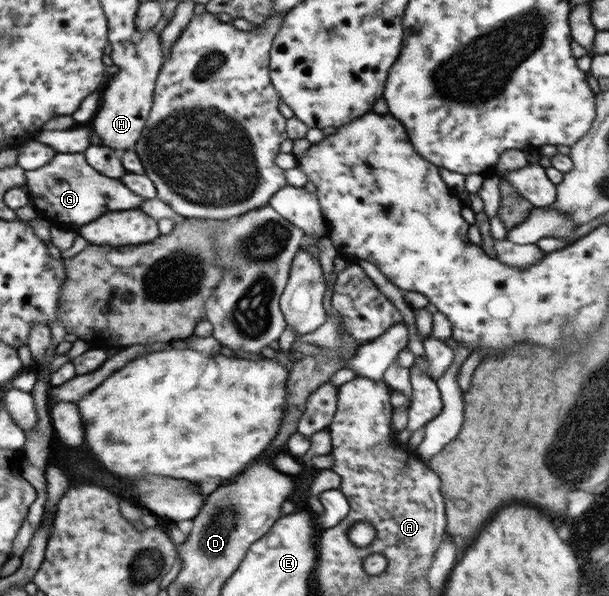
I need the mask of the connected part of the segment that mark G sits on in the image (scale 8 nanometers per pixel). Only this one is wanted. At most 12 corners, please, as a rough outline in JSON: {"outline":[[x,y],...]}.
{"outline":[[86,153],[27,171],[33,203],[79,229],[142,197],[102,175]]}

